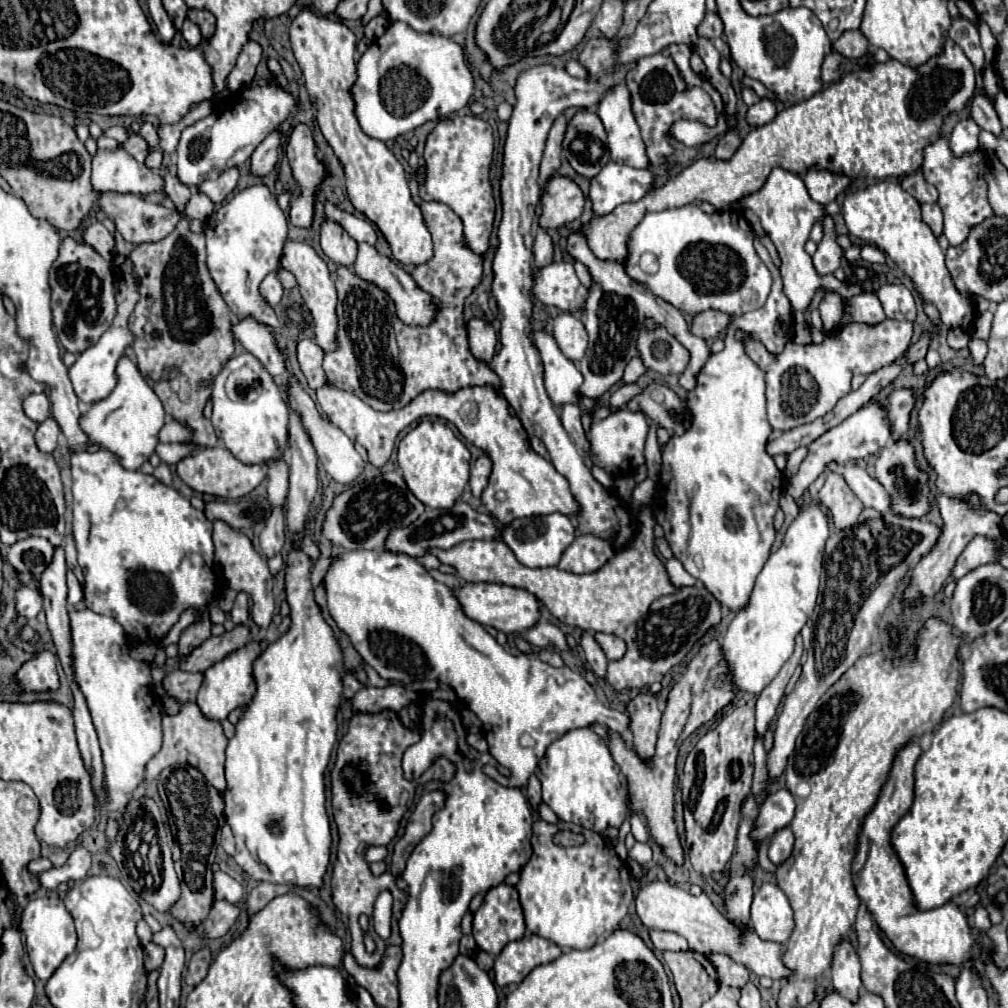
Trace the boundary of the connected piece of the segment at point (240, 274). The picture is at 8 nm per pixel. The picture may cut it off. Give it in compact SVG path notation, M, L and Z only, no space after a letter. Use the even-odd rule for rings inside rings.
M255 185L239 191L219 211L209 215L205 237L209 273L231 313L239 319L243 315L255 315L255 319L259 319L261 323L275 327L279 345L283 347L283 335L279 333L277 315L273 307L269 307L259 295L259 283L265 279L267 273L277 271L279 257L287 239L287 217L277 205L275 197L265 185Z

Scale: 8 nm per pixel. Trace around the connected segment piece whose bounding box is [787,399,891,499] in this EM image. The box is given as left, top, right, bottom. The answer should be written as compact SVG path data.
M871 399L859 411L849 415L843 423L835 425L833 429L823 433L819 439L815 439L815 443L809 445L809 455L803 459L799 471L795 475L791 475L789 485L787 485L787 493L793 499L801 497L807 491L807 487L825 471L827 463L831 463L831 461L847 463L847 461L867 457L867 455L875 455L877 451L881 451L887 445L889 439L891 439L891 423L883 411L883 405L879 399Z

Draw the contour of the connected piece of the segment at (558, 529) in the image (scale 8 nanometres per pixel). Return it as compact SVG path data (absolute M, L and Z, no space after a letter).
M549 513L549 515L535 515L525 519L515 519L507 529L501 531L503 541L511 547L519 563L527 567L553 567L559 563L563 551L575 539L575 527L571 519L563 513Z

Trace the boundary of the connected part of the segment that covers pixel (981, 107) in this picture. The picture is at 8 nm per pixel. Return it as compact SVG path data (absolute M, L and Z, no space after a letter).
M975 95L973 103L971 103L971 115L979 127L991 131L997 137L1003 135L1003 127L999 123L999 117L997 117L991 101L987 99L987 95Z

